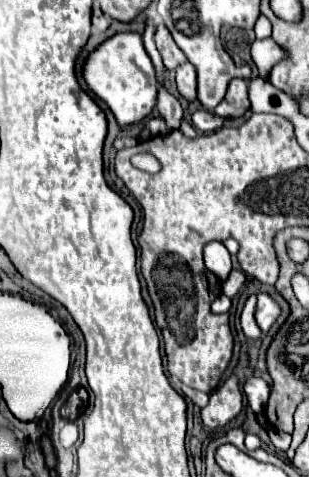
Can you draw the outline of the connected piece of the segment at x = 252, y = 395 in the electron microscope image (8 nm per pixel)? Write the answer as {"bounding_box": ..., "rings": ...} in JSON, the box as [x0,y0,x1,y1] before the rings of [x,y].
{"bounding_box":[243,376,269,414],"rings":[[[255,376],[247,378],[245,384],[243,384],[243,392],[245,392],[247,400],[249,400],[251,410],[255,414],[263,412],[263,406],[265,406],[265,402],[269,398],[269,386],[267,386],[267,382],[261,380],[261,378],[255,378]]]}

